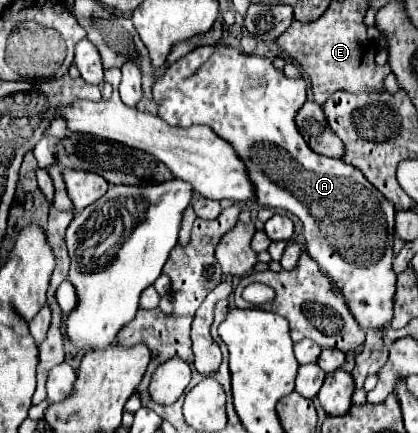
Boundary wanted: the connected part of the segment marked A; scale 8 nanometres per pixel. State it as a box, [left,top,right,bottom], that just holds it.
[153,45,397,331]

